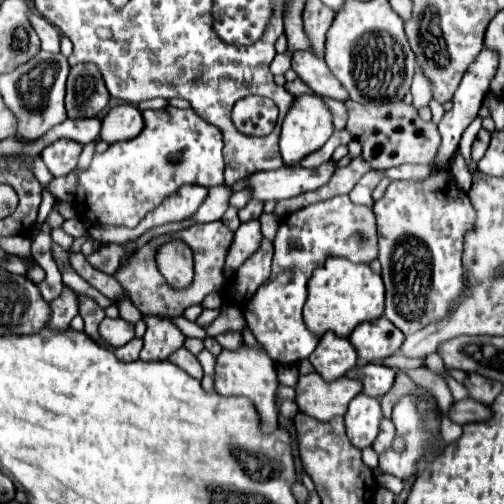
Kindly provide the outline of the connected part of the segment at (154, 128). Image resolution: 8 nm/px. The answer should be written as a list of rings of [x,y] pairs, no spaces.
[[[191,108],[143,110],[143,130],[133,140],[115,142],[103,154],[95,154],[91,166],[79,174],[79,216],[97,224],[135,228],[147,212],[183,184],[211,188],[223,184],[223,140],[219,128],[201,120]]]

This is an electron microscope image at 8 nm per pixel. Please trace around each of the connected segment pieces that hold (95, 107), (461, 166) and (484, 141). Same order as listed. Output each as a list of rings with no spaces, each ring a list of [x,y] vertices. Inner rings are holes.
[[[77,64],[67,78],[65,110],[69,118],[97,116],[109,104],[109,92],[95,64]]]
[[[459,150],[453,154],[449,166],[451,166],[451,176],[453,176],[457,188],[467,192],[471,188],[471,172],[469,172],[469,164],[465,162],[465,158],[461,156]]]
[[[481,128],[479,130],[479,134],[477,134],[477,138],[473,142],[473,148],[471,148],[471,158],[473,158],[473,166],[481,160],[481,156],[485,154],[485,150],[487,150],[487,146],[489,146],[489,140],[491,140],[491,134],[485,130],[485,128]]]

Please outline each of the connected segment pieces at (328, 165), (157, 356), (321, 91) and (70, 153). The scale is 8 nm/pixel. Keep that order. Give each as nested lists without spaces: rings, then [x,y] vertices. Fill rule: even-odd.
[[[329,160],[317,168],[303,166],[281,166],[277,170],[257,172],[251,176],[249,186],[253,190],[253,198],[263,202],[267,200],[285,200],[291,196],[299,196],[309,190],[317,190],[325,186],[337,170],[337,162]]]
[[[143,316],[147,324],[147,332],[143,336],[143,350],[141,360],[167,360],[169,354],[173,354],[177,348],[183,346],[185,336],[183,332],[173,324],[171,318],[165,316]]]
[[[295,52],[293,54],[293,66],[297,76],[319,96],[333,98],[345,102],[349,98],[349,92],[341,86],[341,82],[331,74],[323,58],[313,56],[313,52]]]
[[[59,138],[41,152],[41,158],[53,176],[67,176],[77,166],[81,150],[83,144]]]

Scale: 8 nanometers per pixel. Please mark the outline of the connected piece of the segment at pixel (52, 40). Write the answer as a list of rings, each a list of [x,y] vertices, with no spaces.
[[[29,12],[29,22],[31,22],[33,30],[37,32],[37,36],[41,38],[41,50],[59,52],[59,30],[35,12]]]

